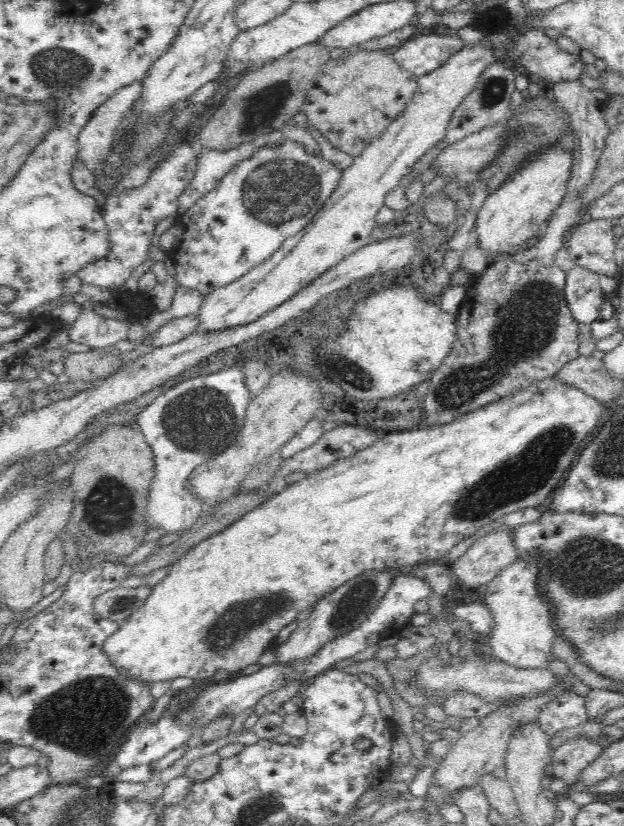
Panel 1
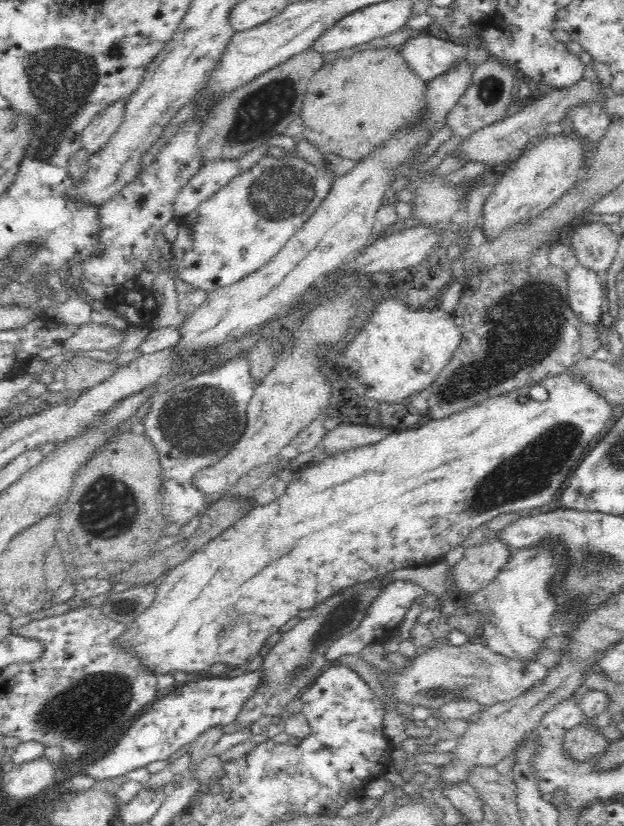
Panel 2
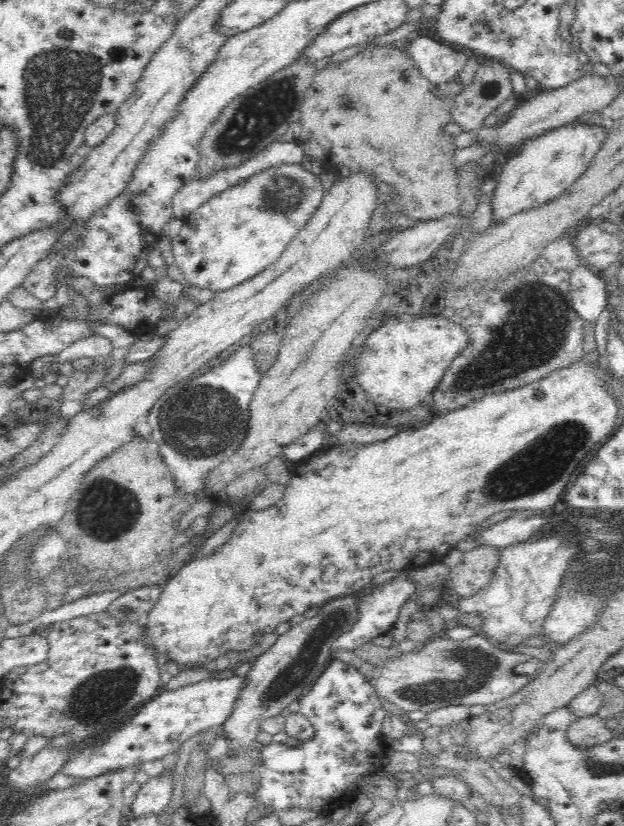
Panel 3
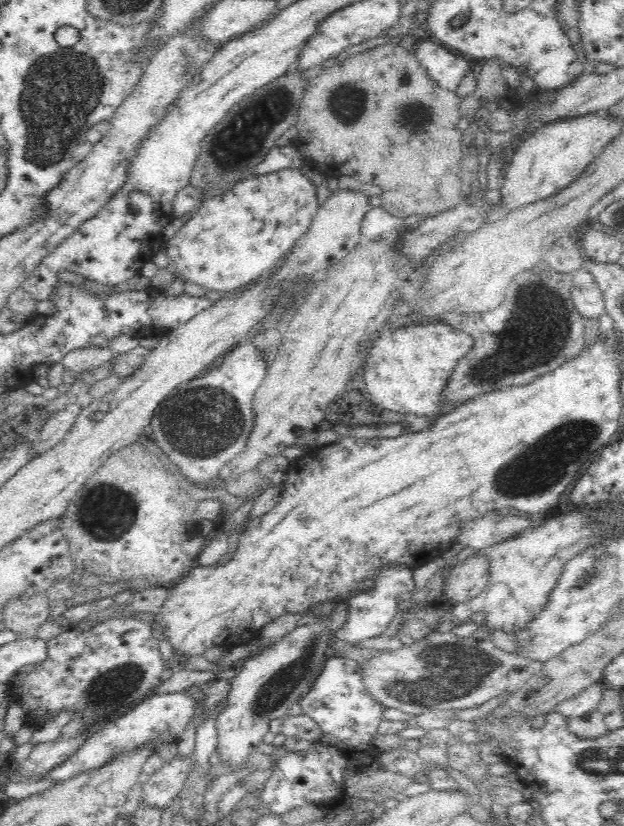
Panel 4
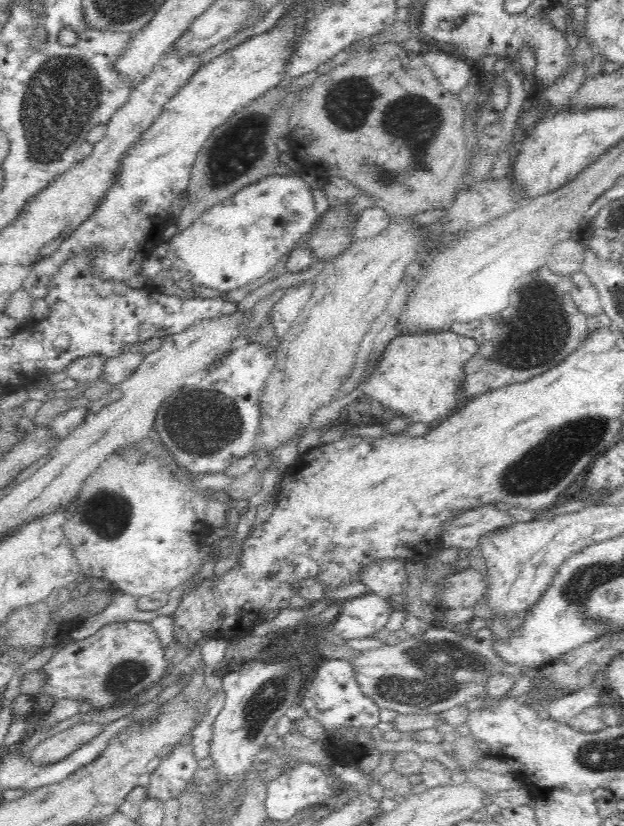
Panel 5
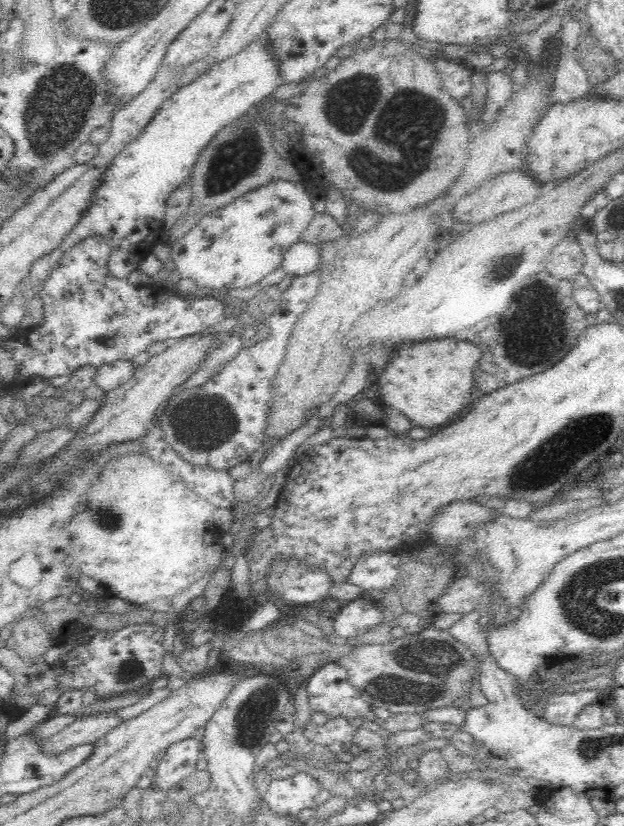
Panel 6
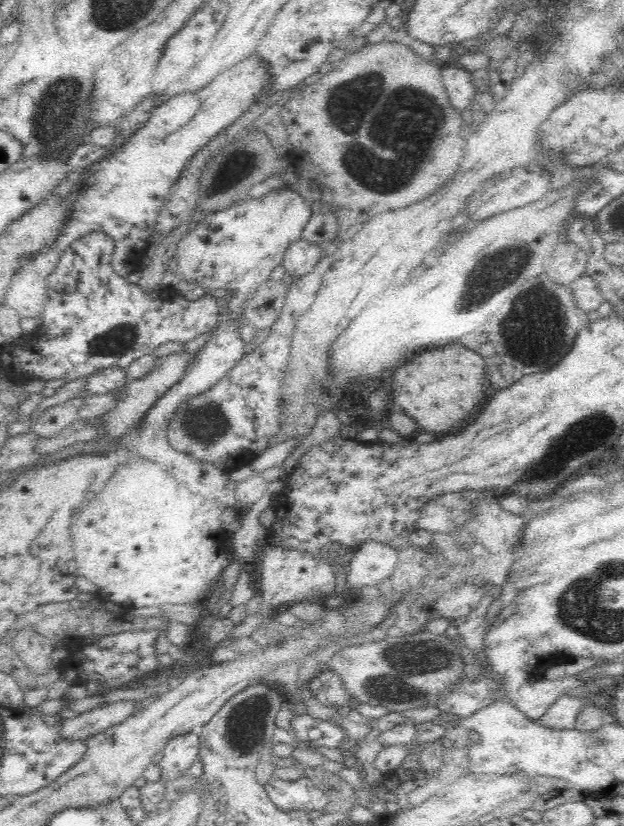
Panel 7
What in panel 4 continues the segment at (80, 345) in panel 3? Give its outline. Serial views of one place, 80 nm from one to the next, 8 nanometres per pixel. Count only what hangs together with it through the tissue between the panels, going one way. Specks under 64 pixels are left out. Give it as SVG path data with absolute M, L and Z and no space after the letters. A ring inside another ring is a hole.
M86 346L86 348L76 348L70 354L66 354L60 363L68 370L78 373L81 370L90 370L97 377L102 374L100 367L110 358L115 357L115 353L108 346Z

